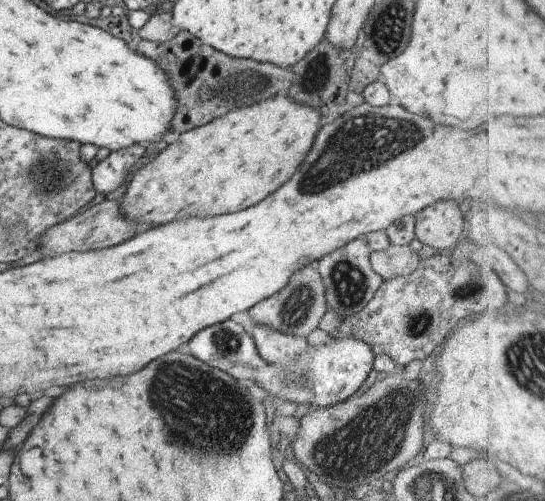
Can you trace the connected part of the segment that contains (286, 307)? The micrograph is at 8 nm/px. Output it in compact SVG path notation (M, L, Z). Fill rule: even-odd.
M308 265L294 273L288 281L288 285L278 291L276 295L256 303L256 309L250 309L250 317L253 323L267 325L278 331L296 333L301 336L307 335L312 329L317 328L317 323L323 313L326 311L326 299L324 295L324 286L318 272Z

